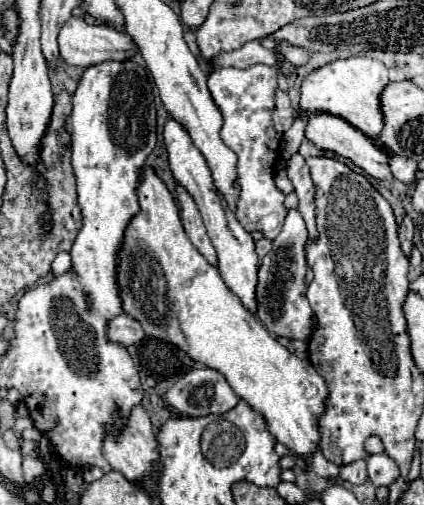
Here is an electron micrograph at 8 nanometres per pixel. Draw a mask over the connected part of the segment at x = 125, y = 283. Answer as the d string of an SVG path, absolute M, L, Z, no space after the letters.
M153 167L141 169L137 195L141 209L139 215L135 215L135 219L131 219L131 223L127 225L119 249L117 283L123 311L141 323L145 335L169 341L183 349L193 361L221 371L231 389L241 399L245 399L255 413L263 415L267 429L279 443L283 443L303 461L313 457L313 453L319 449L321 439L319 417L327 407L325 403L329 395L325 379L315 371L315 367L311 367L309 359L299 359L295 353L287 351L287 347L279 345L277 339L271 337L259 323L259 319L239 303L239 297L235 297L227 289L225 281L219 275L219 269L209 265L207 259L191 245L179 219L179 207Z

